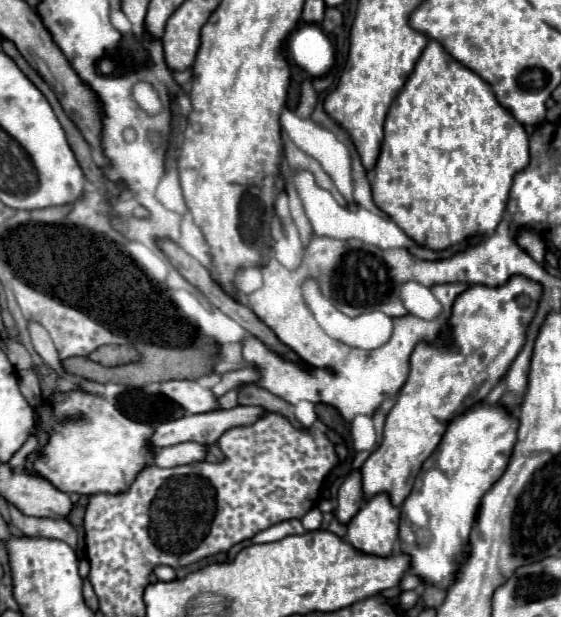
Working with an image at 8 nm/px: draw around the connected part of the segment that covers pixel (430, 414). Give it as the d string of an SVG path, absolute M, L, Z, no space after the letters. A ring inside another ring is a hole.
M514 276L498 288L470 286L456 298L450 318L450 348L446 348L446 338L438 344L420 342L410 356L410 374L386 416L382 442L360 470L364 500L376 494L388 494L394 506L402 506L422 462L440 444L446 424L470 406L482 402L506 374L524 344L524 332L536 312L540 294L540 284Z

